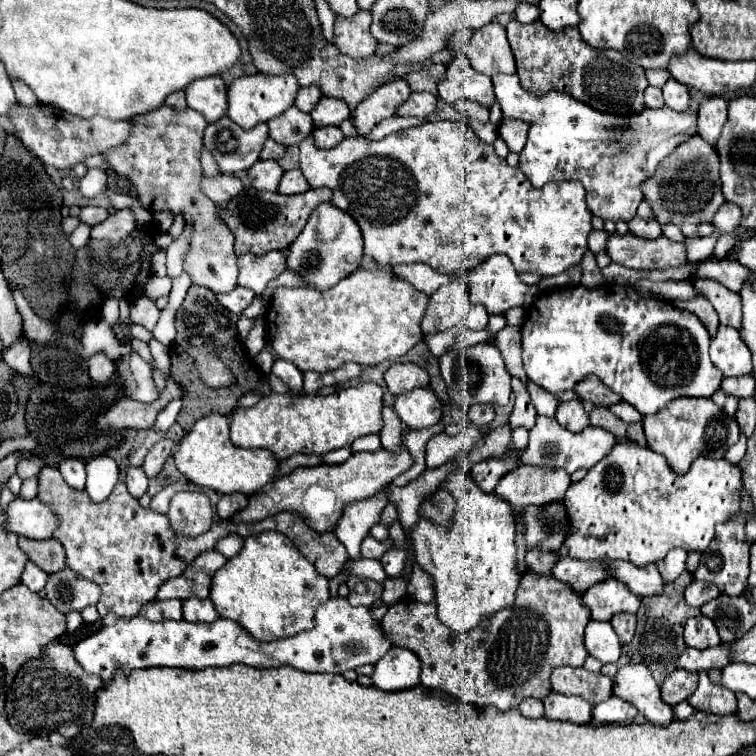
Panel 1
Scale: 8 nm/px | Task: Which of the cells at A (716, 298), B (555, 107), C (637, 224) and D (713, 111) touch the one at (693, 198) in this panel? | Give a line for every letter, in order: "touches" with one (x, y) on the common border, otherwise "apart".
A: apart
B: touches (642, 184)
C: touches (657, 222)
D: touches (704, 139)

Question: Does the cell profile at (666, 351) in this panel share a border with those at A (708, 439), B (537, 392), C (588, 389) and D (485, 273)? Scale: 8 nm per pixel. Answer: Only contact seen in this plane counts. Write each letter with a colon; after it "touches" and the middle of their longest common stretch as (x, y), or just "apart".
A: touches (675, 399)
B: touches (541, 387)
C: touches (601, 382)
D: touches (534, 300)

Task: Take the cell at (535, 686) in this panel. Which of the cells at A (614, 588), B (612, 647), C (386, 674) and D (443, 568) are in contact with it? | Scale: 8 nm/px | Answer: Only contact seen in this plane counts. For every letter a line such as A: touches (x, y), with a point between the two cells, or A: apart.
A: touches (586, 607)
B: touches (583, 637)
C: touches (415, 656)
D: touches (484, 620)

